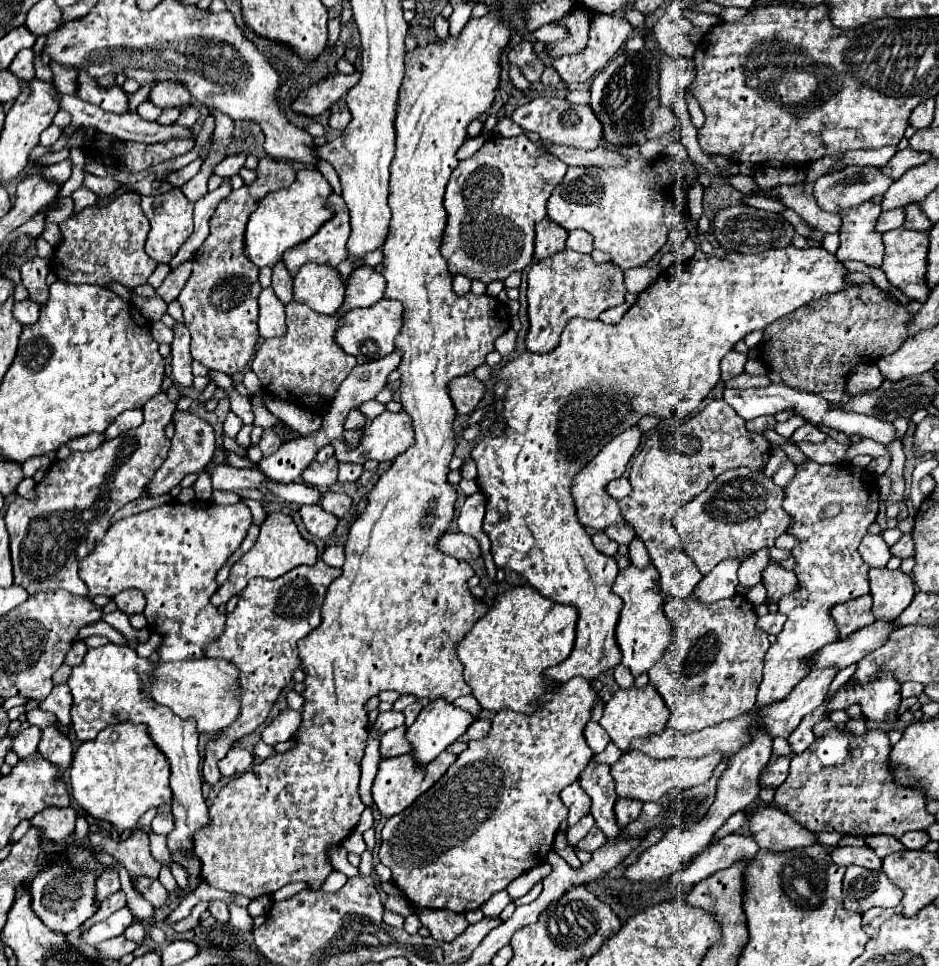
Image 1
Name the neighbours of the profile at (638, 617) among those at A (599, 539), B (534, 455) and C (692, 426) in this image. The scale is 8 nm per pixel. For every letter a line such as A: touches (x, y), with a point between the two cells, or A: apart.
A: apart
B: touches (619, 615)
C: touches (660, 588)

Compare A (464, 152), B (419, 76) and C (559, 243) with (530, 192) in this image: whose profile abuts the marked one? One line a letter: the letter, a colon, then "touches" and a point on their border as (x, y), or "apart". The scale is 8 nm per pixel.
A: touches (477, 151)
B: touches (446, 221)
C: touches (534, 237)

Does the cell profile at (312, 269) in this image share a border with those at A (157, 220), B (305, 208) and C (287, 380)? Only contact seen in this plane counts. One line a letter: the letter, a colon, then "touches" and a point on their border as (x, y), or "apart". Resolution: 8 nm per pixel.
A: apart
B: apart
C: touches (311, 308)

